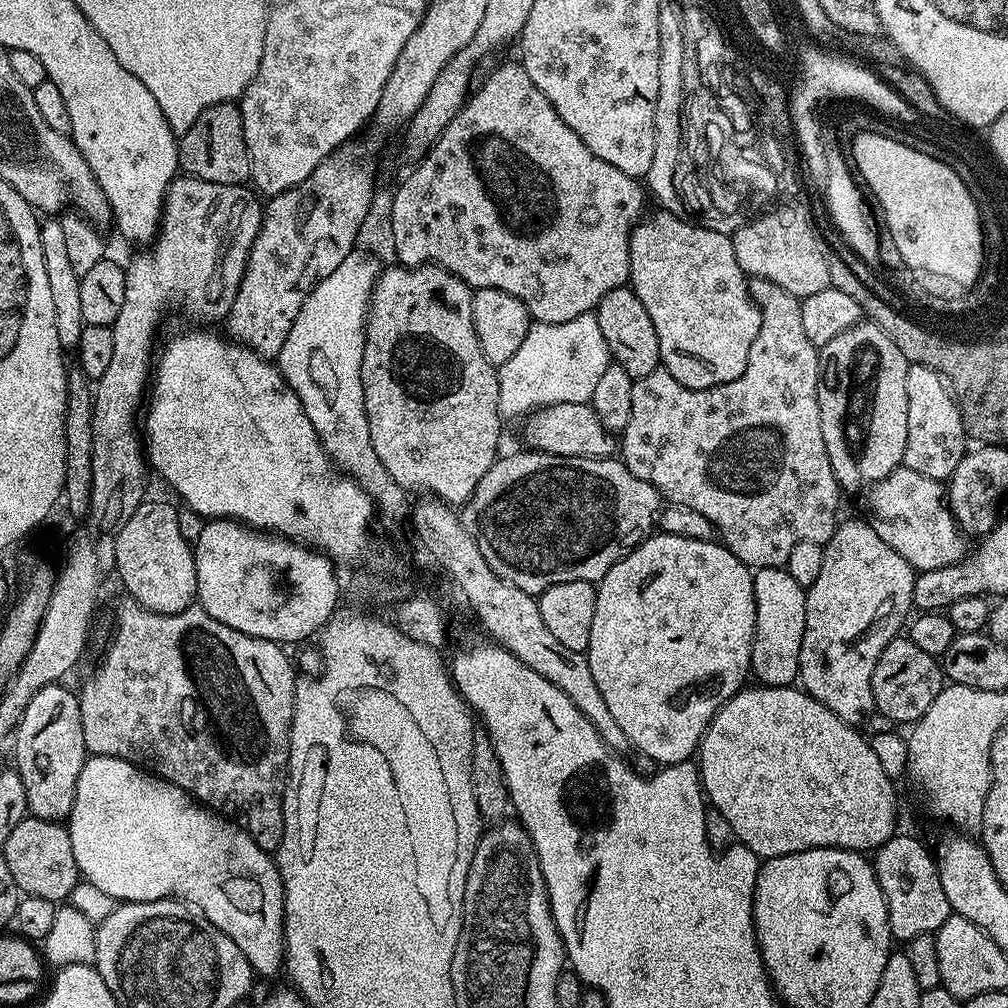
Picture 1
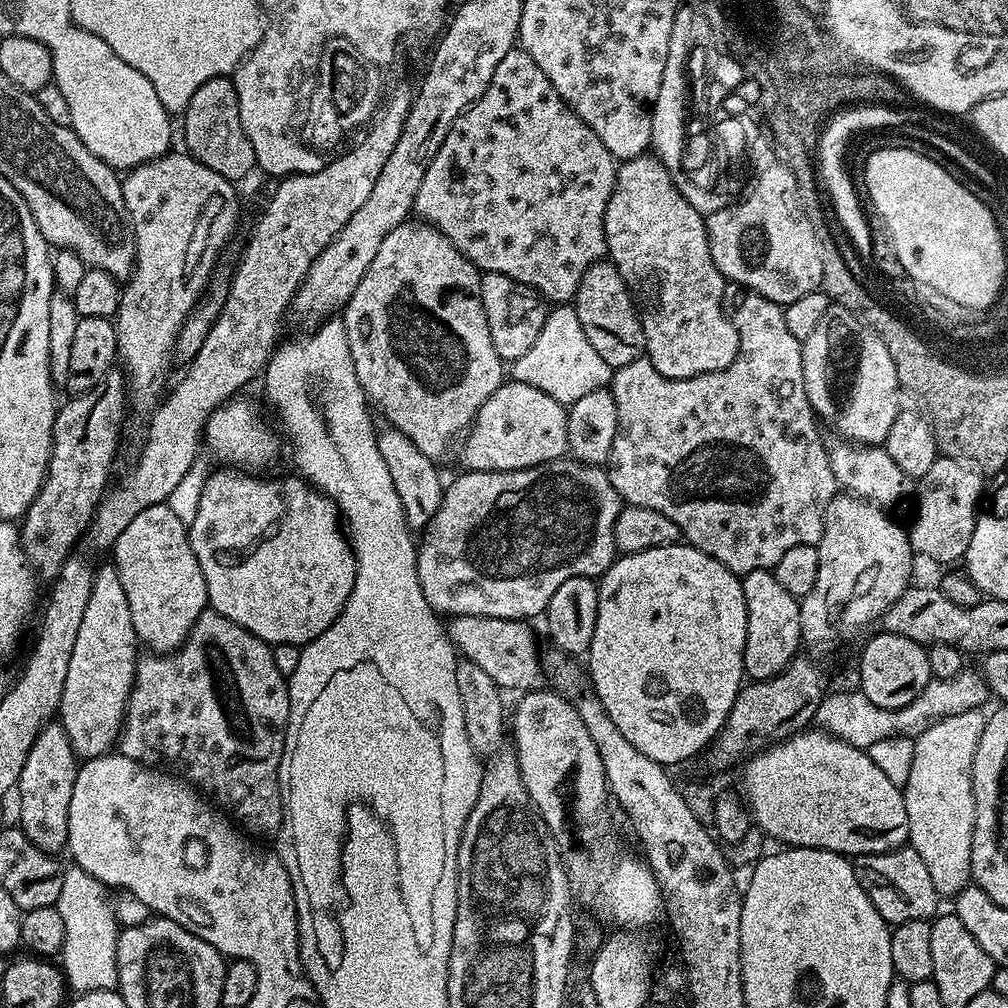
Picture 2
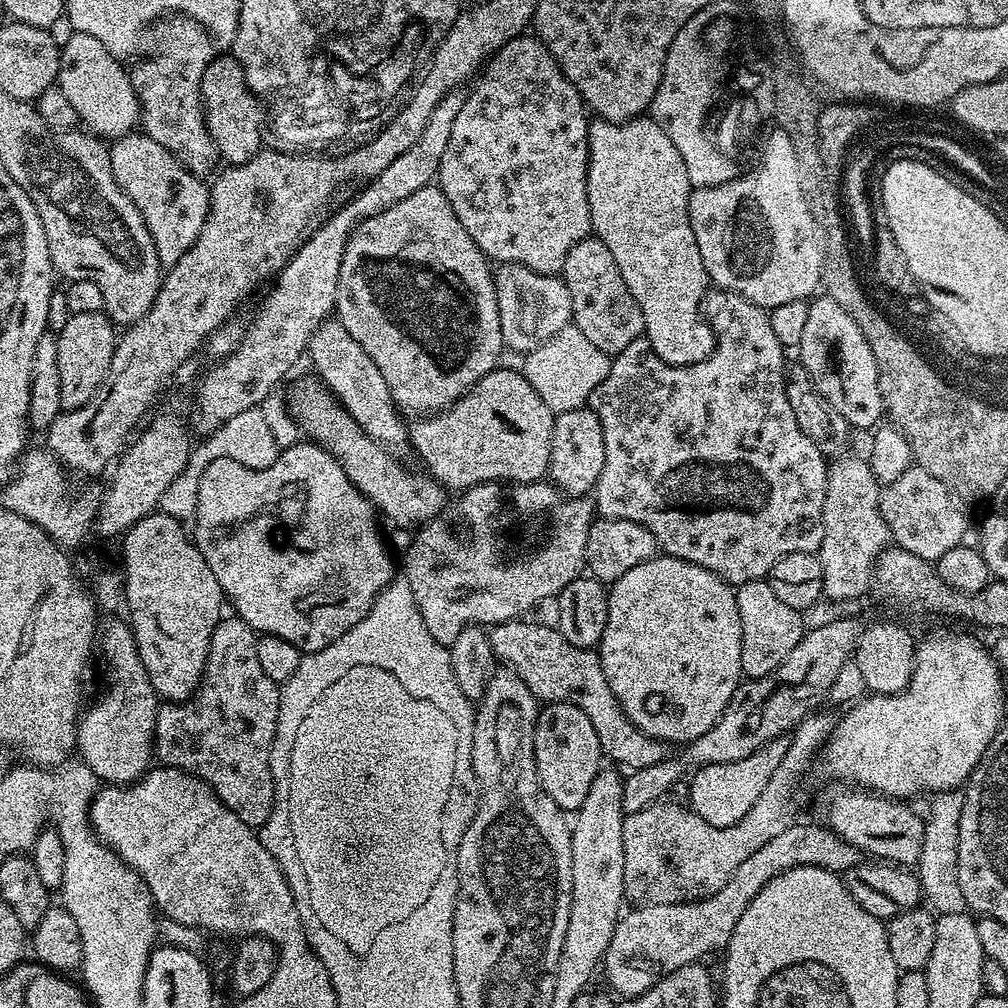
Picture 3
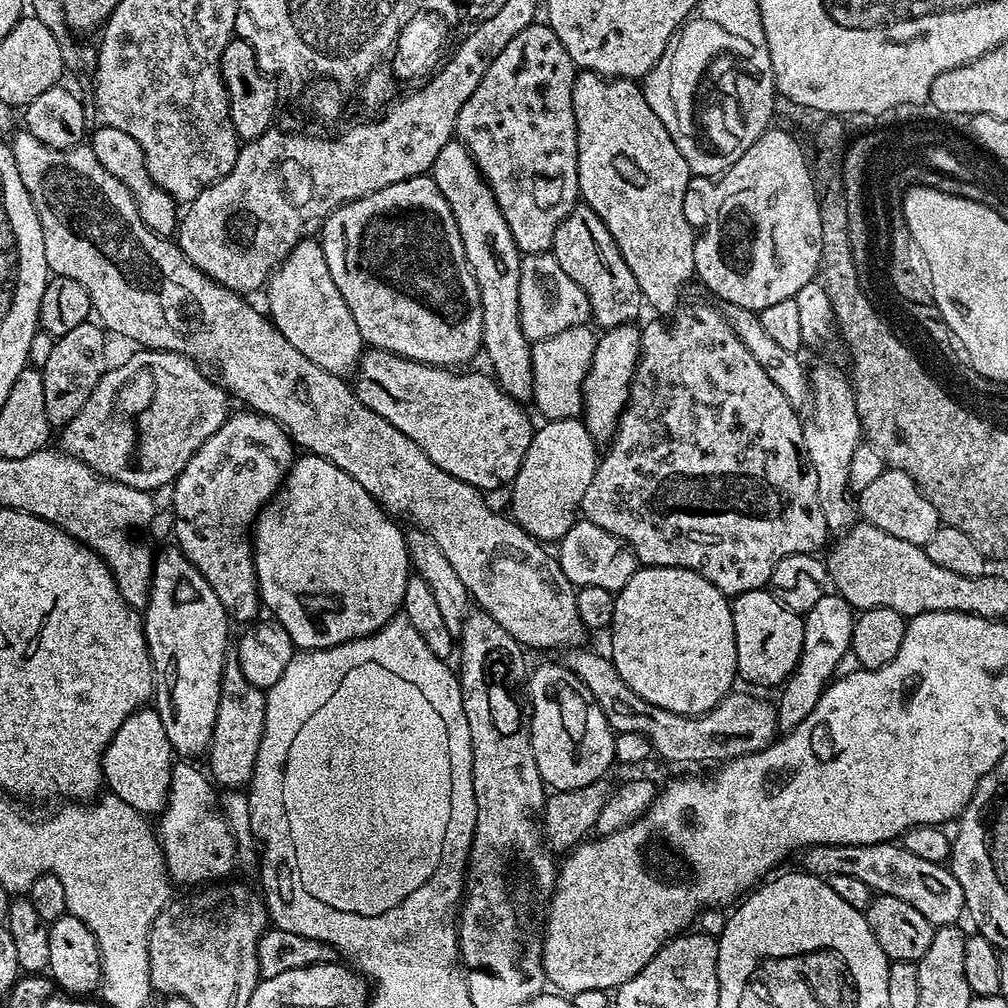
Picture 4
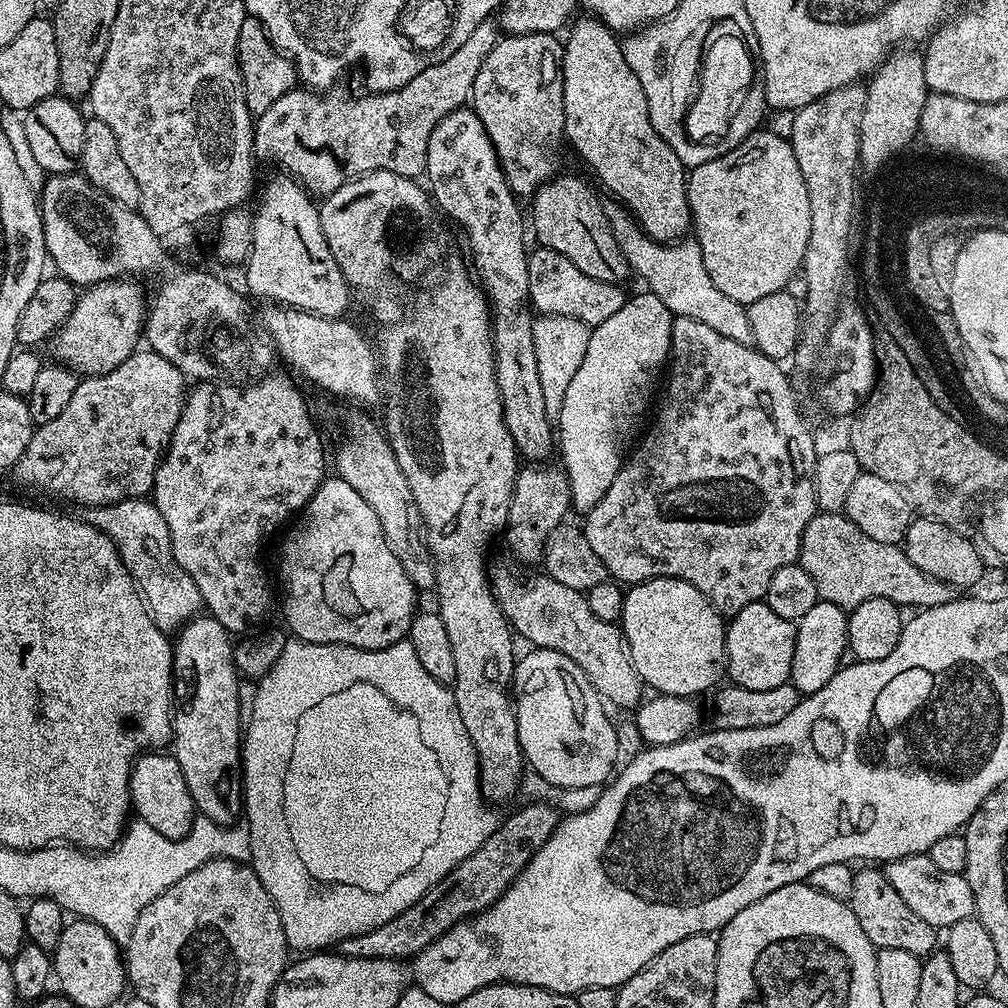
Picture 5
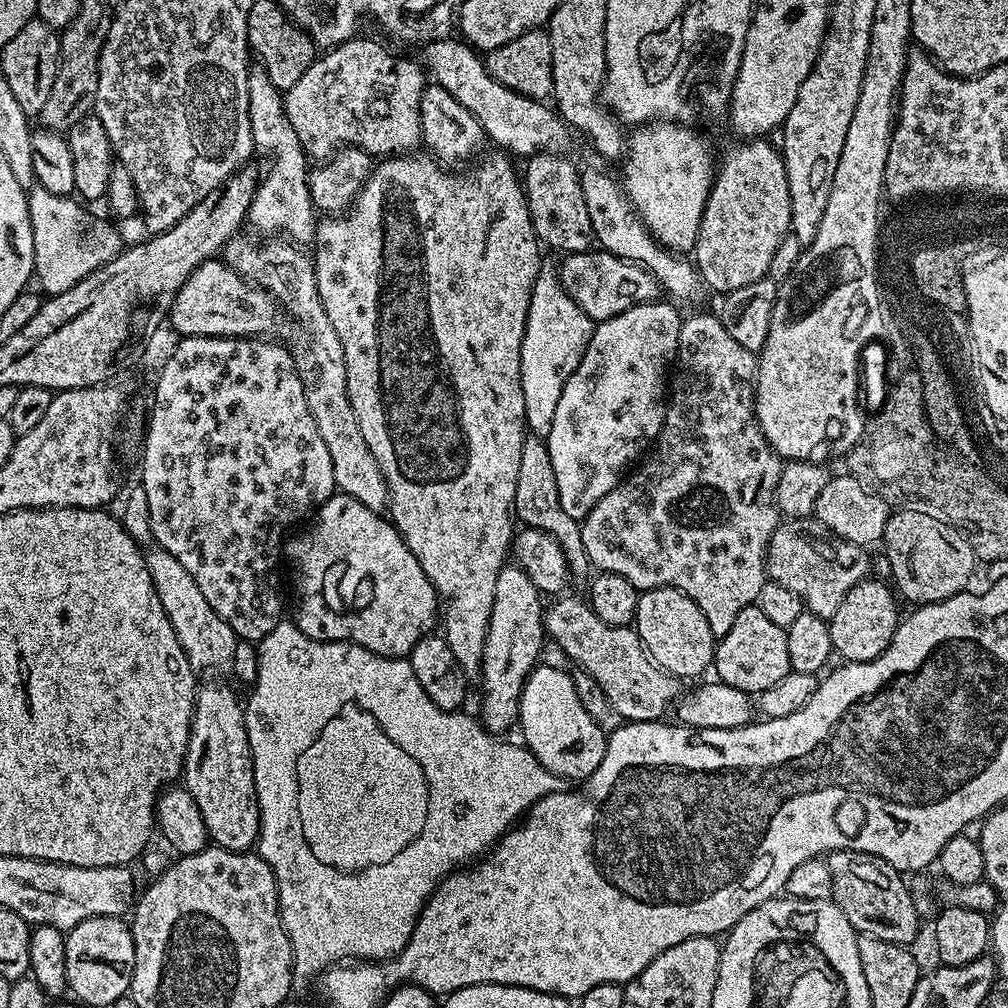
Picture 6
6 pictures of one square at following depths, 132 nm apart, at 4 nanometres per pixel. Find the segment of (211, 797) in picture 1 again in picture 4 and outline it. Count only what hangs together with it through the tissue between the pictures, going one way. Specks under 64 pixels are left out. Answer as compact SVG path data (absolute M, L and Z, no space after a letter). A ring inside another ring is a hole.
M237 659L225 660L218 698L218 718L214 722L214 734L206 753L207 771L221 789L240 790L252 782L254 762L258 758L258 746L262 742L266 722L265 695L265 689L256 688L246 680Z

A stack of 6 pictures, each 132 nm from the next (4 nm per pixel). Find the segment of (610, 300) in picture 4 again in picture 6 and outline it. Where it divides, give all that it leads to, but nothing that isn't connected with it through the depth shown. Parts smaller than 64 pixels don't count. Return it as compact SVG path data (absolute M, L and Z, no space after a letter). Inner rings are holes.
M541 152L538 156L527 157L525 168L522 168L522 183L524 186L524 197L530 210L530 222L536 231L536 238L541 245L557 248L560 254L571 254L574 252L587 252L593 247L594 237L590 226L590 214L586 210L586 198L582 198L582 186L580 178L581 169L575 168L568 161L569 157L564 154L553 154Z

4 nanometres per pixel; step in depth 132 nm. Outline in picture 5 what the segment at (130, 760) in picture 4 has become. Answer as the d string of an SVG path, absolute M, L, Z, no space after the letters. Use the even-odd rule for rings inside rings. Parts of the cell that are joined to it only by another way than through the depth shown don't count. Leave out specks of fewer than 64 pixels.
M153 750L136 757L130 774L130 798L131 811L139 820L154 826L154 830L166 838L186 838L198 815L190 786L186 786L186 778L182 778L182 766L178 766L175 755L164 750Z

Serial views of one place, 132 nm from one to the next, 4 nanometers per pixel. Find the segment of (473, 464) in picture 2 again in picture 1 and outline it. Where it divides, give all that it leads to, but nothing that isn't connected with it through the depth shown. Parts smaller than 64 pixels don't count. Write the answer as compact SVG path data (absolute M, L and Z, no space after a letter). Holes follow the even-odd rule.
M562 402L552 404L548 408L538 408L523 424L524 440L528 443L525 445L537 452L549 452L566 458L602 460L611 457L618 448L617 437L608 432L602 422L598 422L591 403Z

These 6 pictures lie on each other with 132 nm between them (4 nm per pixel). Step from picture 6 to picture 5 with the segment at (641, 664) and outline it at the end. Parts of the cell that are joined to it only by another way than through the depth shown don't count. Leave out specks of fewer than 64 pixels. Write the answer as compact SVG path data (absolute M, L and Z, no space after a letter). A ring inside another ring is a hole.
M500 568L497 572L495 569L491 573L492 593L515 635L529 640L532 648L549 648L566 654L566 658L586 674L600 699L613 709L635 709L646 688L630 658L623 631L616 624L602 622L602 618L596 617L585 593L570 590L570 586L562 586L562 582L556 582L547 574L539 575L520 581L508 568Z

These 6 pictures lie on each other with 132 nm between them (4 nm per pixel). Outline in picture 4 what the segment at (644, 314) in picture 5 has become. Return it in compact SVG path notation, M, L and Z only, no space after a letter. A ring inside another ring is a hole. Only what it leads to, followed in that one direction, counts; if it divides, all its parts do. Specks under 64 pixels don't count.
M635 323L623 324L620 328L607 329L597 339L591 370L584 383L584 425L597 442L611 441L616 432L616 423L628 404L628 392L632 389L632 379L636 364L640 361L641 329Z

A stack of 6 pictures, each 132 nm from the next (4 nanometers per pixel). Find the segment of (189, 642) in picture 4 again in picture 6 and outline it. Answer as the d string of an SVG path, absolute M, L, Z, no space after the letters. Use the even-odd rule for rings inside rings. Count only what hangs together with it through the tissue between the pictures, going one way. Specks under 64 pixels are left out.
M208 684L196 694L182 773L183 787L198 802L208 839L215 847L246 852L257 847L260 811L254 786L254 762L244 725L244 704L224 684Z

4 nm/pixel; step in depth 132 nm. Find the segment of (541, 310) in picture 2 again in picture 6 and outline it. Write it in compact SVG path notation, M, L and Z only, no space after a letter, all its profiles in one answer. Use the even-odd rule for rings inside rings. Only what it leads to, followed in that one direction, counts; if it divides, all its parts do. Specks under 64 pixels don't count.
M574 252L561 260L564 261L559 261L558 271L566 294L570 294L570 298L574 298L574 302L578 302L578 306L594 322L609 320L639 304L651 304L659 297L656 295L661 295L660 283L642 266L609 252Z

